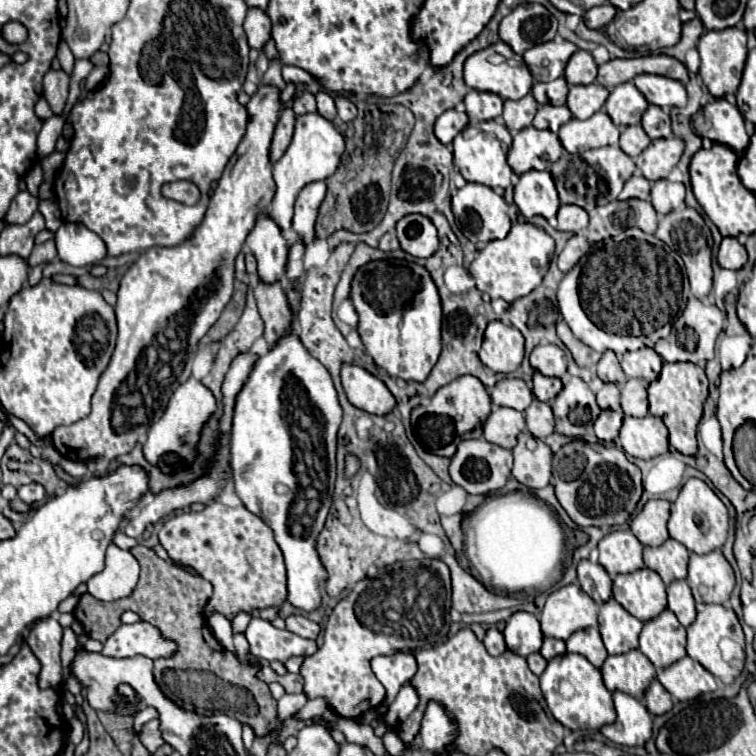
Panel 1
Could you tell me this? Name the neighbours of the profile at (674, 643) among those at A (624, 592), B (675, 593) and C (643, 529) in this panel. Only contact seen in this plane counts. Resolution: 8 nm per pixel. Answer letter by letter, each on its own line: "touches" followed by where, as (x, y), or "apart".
A: touches (655, 616)
B: touches (675, 616)
C: apart

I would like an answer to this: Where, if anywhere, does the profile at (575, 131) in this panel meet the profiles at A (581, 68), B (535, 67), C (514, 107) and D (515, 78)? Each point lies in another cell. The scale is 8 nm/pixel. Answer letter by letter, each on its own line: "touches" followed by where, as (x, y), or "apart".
A: apart
B: apart
C: apart
D: apart

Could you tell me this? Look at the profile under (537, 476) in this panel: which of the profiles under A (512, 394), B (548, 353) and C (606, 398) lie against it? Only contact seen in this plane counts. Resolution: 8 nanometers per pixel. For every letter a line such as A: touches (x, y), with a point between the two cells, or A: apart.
A: apart
B: apart
C: apart

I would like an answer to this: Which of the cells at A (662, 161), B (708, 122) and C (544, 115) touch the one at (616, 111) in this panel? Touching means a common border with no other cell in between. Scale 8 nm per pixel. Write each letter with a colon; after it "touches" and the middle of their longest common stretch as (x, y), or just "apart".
A: apart
B: apart
C: apart

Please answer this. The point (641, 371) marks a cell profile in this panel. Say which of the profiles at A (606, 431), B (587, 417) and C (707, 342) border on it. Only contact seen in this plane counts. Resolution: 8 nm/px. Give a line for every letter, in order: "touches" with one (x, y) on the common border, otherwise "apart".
A: apart
B: apart
C: touches (658, 353)

